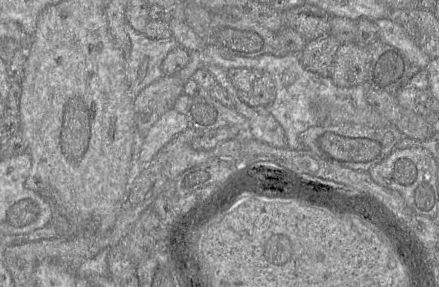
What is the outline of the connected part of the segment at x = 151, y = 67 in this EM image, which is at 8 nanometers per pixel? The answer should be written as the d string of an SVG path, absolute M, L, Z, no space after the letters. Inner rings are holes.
M126 22L131 48L125 61L125 72L130 93L136 97L145 87L164 76L161 65L166 55L178 46L171 37L166 40L148 38Z

